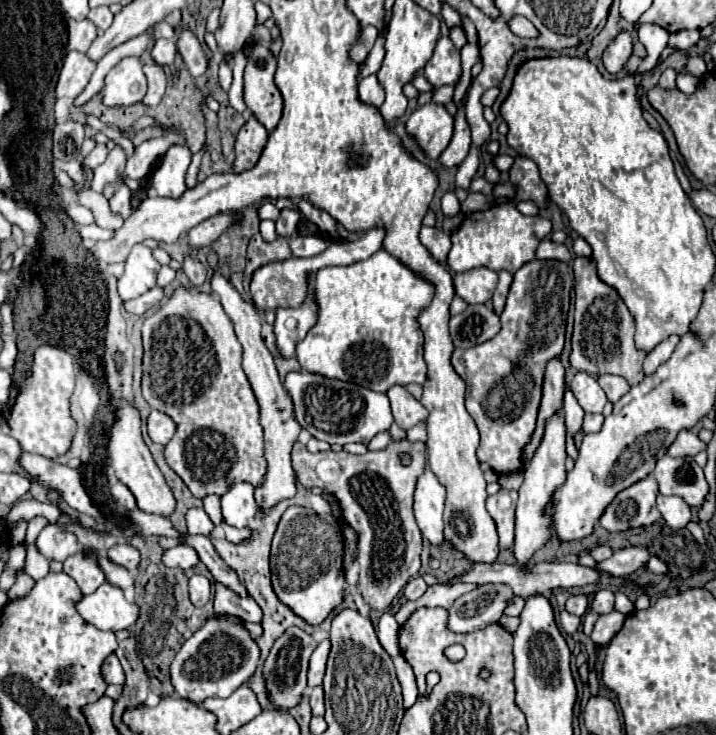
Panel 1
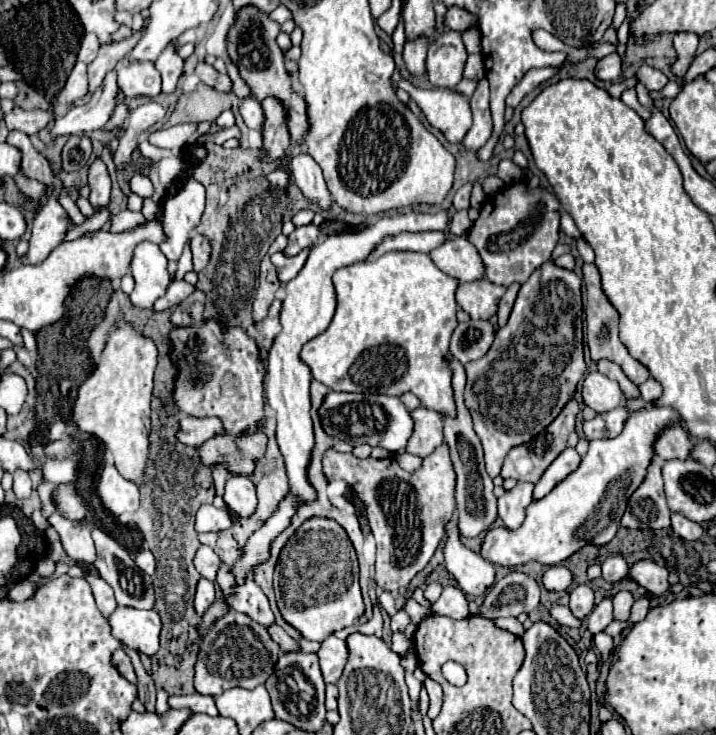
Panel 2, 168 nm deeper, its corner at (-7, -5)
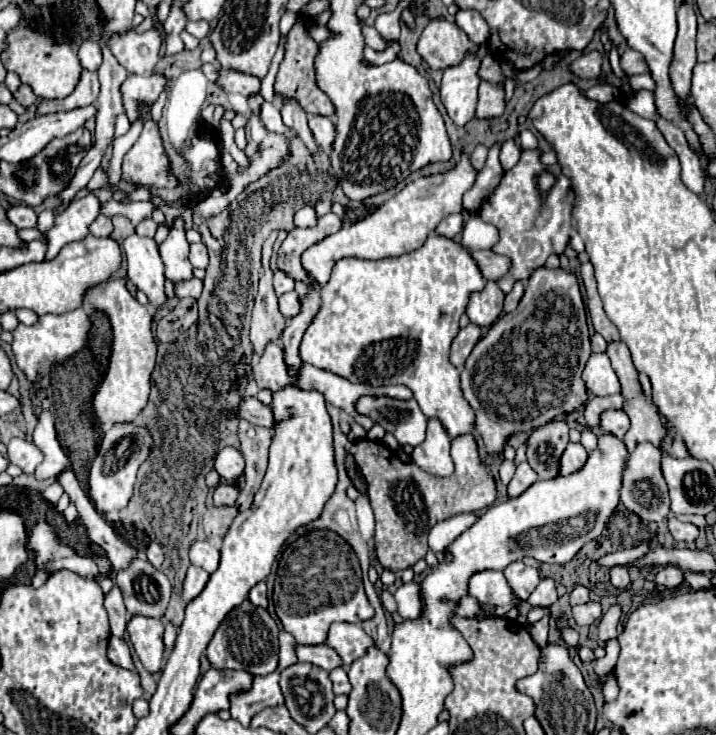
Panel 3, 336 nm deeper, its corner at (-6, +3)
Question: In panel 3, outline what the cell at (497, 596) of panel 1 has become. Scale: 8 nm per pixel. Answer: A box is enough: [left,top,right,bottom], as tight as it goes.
[503,562,541,600]

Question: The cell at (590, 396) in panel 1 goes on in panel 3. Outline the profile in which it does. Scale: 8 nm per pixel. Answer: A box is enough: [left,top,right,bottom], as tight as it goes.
[583,354,621,396]

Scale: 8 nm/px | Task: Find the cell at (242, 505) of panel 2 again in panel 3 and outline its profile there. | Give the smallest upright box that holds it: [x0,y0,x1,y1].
[215,446,245,482]

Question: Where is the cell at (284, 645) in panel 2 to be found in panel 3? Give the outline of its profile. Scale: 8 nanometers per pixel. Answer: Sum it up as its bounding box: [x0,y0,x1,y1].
[297,644,343,672]

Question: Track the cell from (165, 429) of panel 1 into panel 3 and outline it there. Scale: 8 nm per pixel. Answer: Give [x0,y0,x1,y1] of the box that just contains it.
[237,398,275,428]

